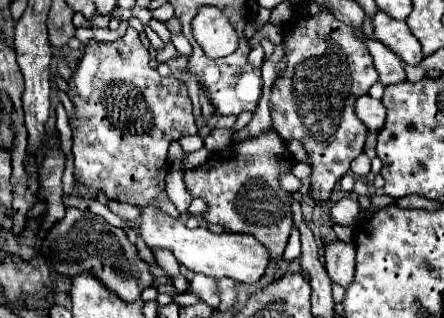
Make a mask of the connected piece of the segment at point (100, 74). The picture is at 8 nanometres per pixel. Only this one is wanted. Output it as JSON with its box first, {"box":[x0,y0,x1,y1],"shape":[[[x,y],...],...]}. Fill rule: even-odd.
{"box":[69,28,197,218],"shape":[[[129,28],[125,36],[117,42],[89,42],[85,46],[85,56],[79,62],[77,72],[73,74],[69,98],[75,104],[73,128],[73,156],[75,156],[75,178],[91,188],[95,196],[97,190],[103,190],[109,200],[129,202],[135,206],[155,204],[161,206],[167,214],[179,218],[179,210],[165,194],[165,176],[167,176],[167,148],[175,138],[185,134],[197,134],[191,98],[187,88],[179,84],[177,78],[163,78],[149,64],[149,52],[141,44],[139,34]]]}

